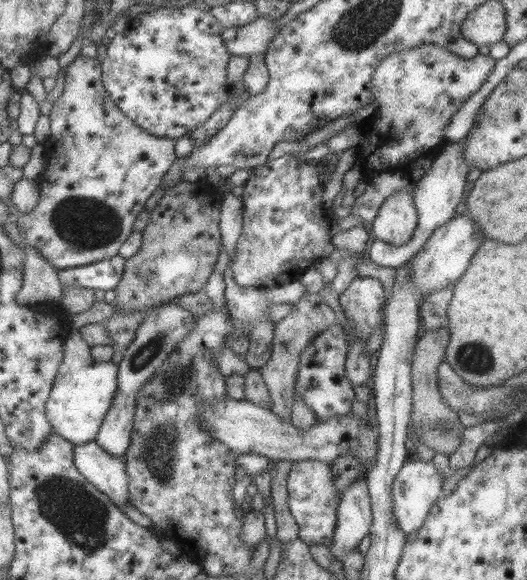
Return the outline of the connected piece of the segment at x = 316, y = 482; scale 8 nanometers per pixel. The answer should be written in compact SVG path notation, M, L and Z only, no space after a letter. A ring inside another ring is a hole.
M304 459L292 462L288 473L286 490L288 510L298 525L298 538L309 544L321 544L331 548L332 535L336 522L336 507L341 493L332 486L328 463L316 459Z

